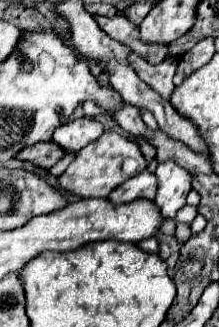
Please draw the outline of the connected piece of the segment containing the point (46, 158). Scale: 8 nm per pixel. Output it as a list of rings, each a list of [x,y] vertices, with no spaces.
[[[36,143],[24,151],[20,151],[20,155],[16,155],[20,161],[30,161],[36,167],[42,169],[50,169],[60,157],[64,157],[64,151],[60,147],[56,147],[56,143]]]

